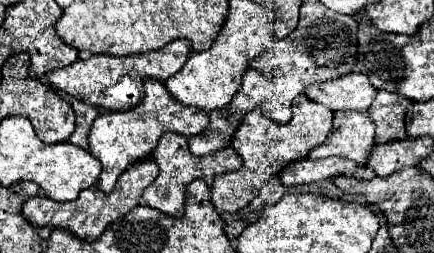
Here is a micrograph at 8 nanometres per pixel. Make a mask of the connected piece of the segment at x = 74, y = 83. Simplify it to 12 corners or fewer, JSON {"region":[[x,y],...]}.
{"region":[[190,41],[128,57],[92,55],[46,79],[94,107],[124,111],[144,77],[182,69]]}

